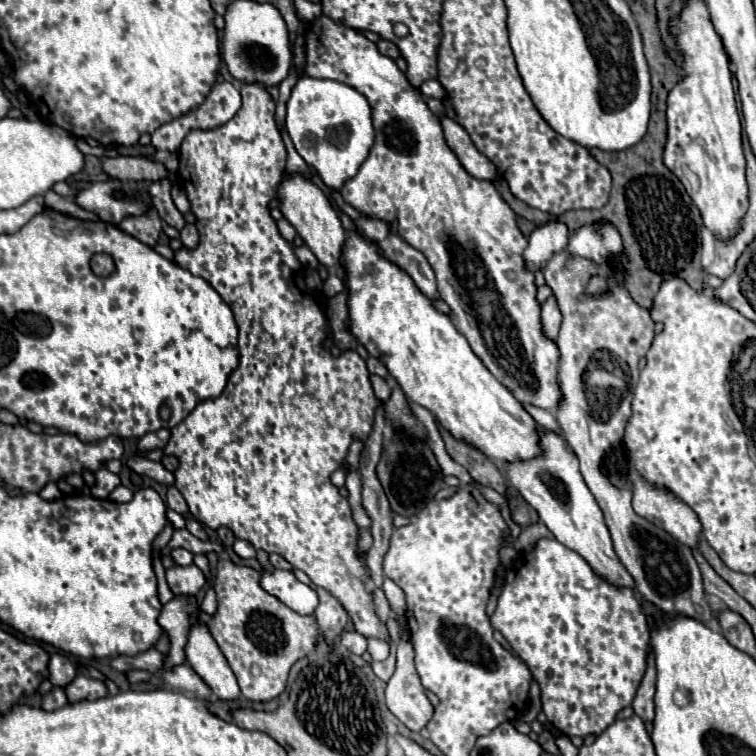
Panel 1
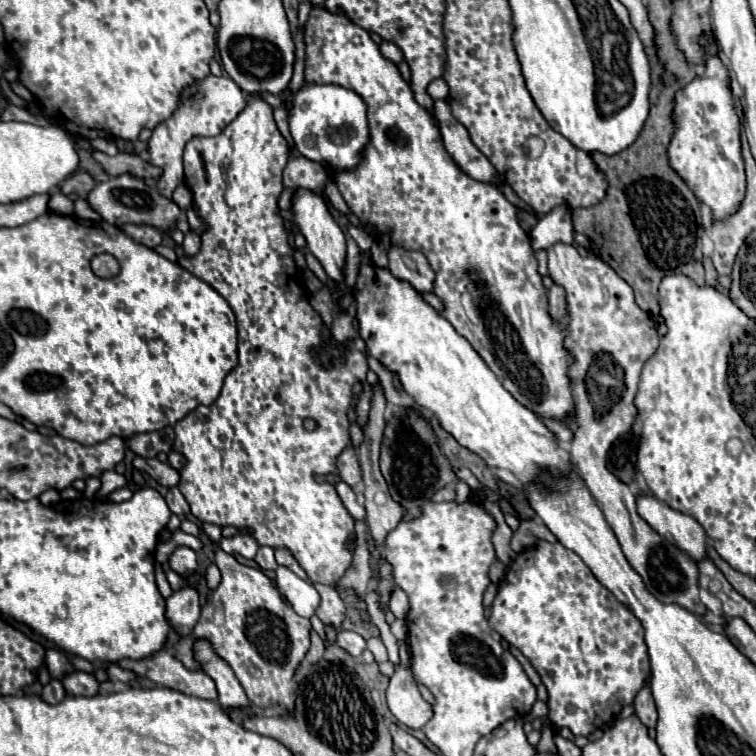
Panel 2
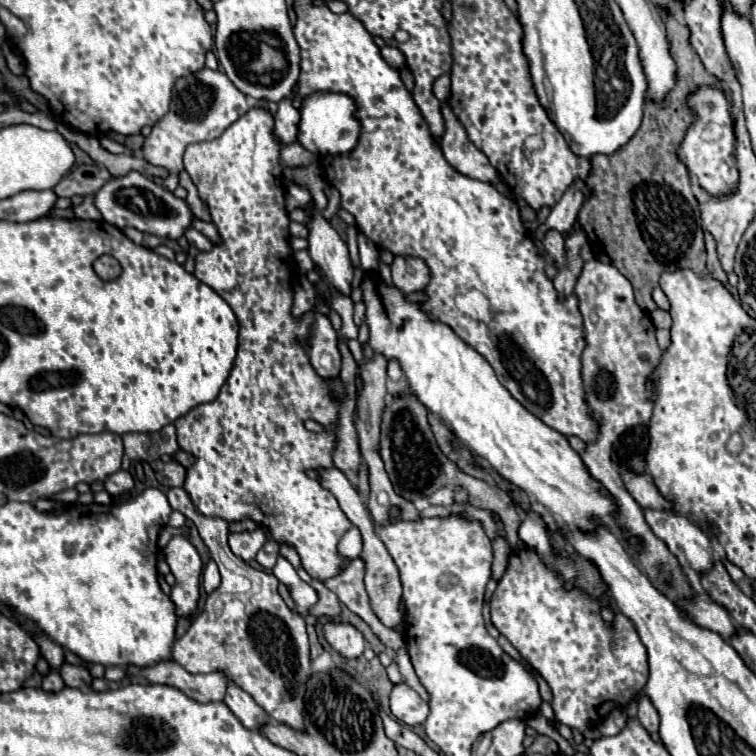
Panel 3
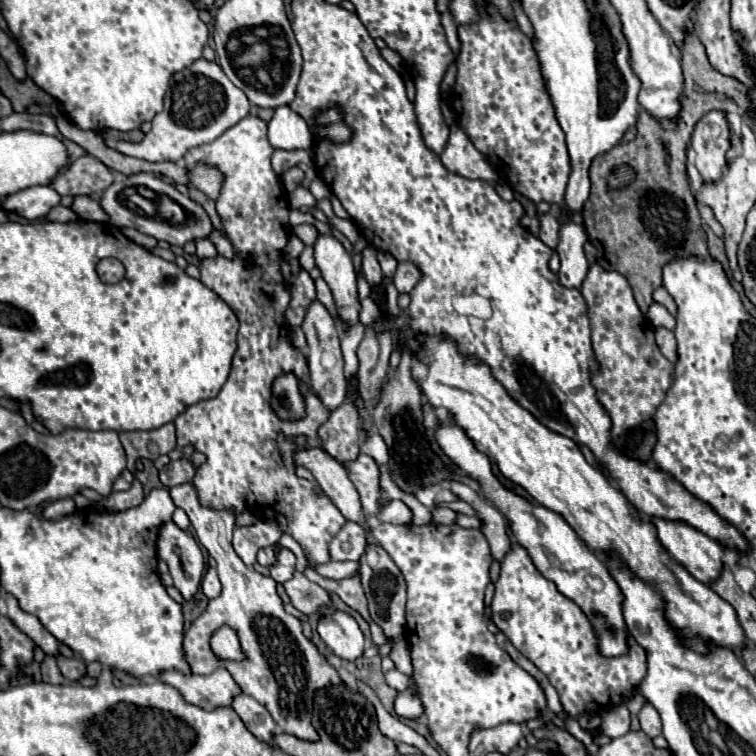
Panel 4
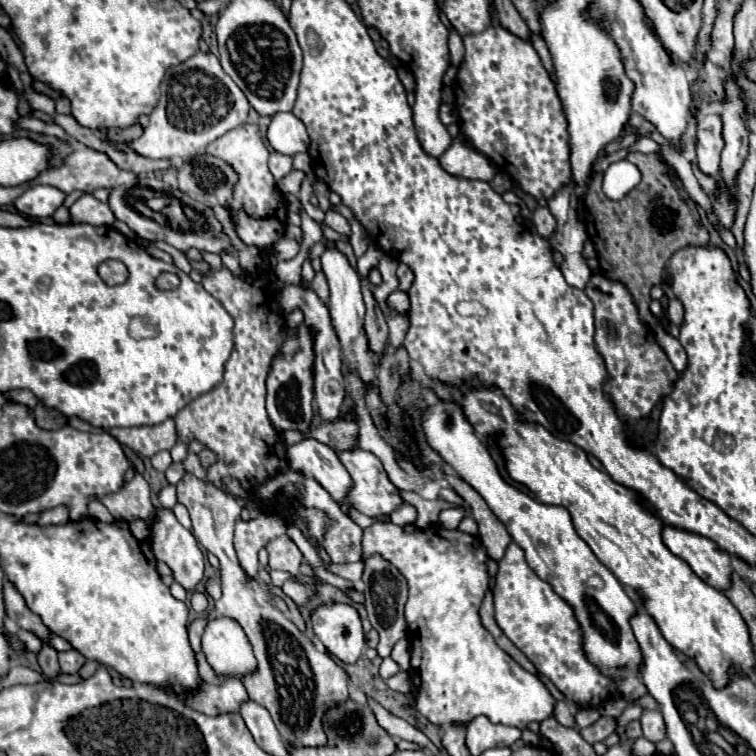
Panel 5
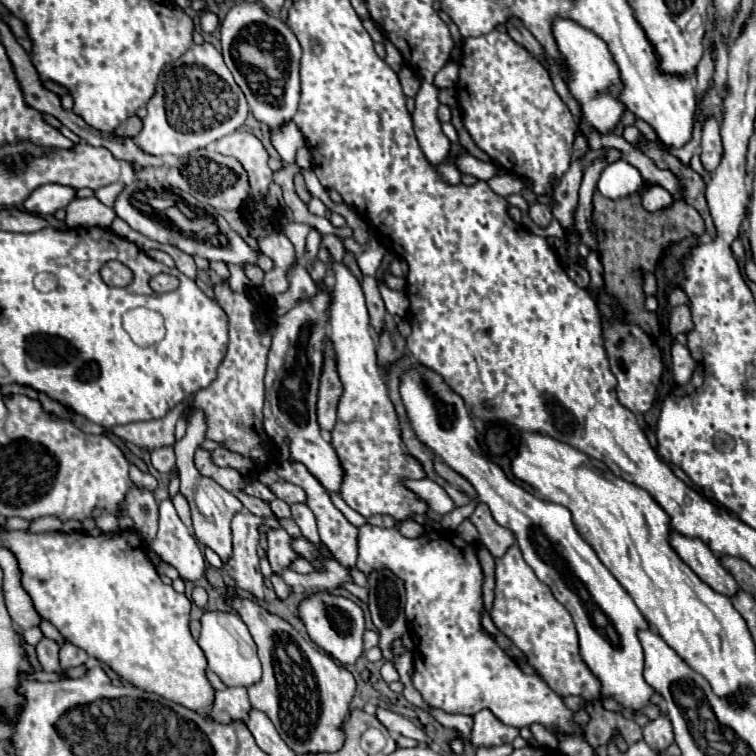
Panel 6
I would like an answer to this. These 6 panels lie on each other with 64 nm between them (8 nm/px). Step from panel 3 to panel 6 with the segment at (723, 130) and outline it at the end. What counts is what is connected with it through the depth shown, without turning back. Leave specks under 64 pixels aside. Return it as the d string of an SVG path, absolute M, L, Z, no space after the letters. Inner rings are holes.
M706 118L702 122L702 144L700 144L700 160L704 168L712 174L722 158L722 140L720 140L720 120Z

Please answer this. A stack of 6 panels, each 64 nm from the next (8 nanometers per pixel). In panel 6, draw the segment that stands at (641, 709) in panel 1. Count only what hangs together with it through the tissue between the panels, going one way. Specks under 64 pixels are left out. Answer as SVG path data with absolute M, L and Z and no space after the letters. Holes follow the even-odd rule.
M658 716L654 720L648 720L646 726L642 728L644 732L644 740L656 748L658 752L662 752L668 744L672 744L672 724L666 716Z

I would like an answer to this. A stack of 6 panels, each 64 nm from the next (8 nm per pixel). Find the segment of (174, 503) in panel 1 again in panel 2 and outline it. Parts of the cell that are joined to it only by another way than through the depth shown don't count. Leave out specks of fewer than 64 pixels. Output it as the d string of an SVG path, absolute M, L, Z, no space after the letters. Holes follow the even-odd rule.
M168 488L166 504L168 504L168 508L172 510L172 513L178 516L190 513L190 506L188 502L186 502L186 498L180 494L180 490L178 490L178 488Z

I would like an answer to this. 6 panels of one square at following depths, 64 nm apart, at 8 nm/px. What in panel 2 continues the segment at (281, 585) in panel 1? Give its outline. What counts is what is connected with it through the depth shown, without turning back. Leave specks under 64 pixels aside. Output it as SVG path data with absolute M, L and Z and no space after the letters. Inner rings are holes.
M278 566L276 570L276 588L278 592L292 604L304 604L306 600L310 600L316 592L314 592L314 586L304 582L302 578L298 578L294 572L290 572L288 568L284 566Z

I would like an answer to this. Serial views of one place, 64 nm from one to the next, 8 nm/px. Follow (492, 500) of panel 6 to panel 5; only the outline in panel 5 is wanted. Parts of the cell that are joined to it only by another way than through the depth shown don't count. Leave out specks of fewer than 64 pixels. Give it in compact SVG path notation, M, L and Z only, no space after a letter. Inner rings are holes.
M436 402L434 406L428 406L422 418L422 426L430 446L486 500L490 510L504 522L514 542L524 550L532 570L574 608L580 628L584 630L584 650L588 658L604 674L618 680L618 688L624 698L644 696L646 688L638 674L642 654L628 622L628 618L636 612L636 606L626 594L624 586L618 582L618 578L594 556L590 546L576 534L568 512L564 512L564 508L540 504L532 496L506 484L498 474L498 468L488 448L478 440L468 420L464 420L458 404ZM592 576L600 576L604 580L604 586L600 590L588 586L588 578Z

